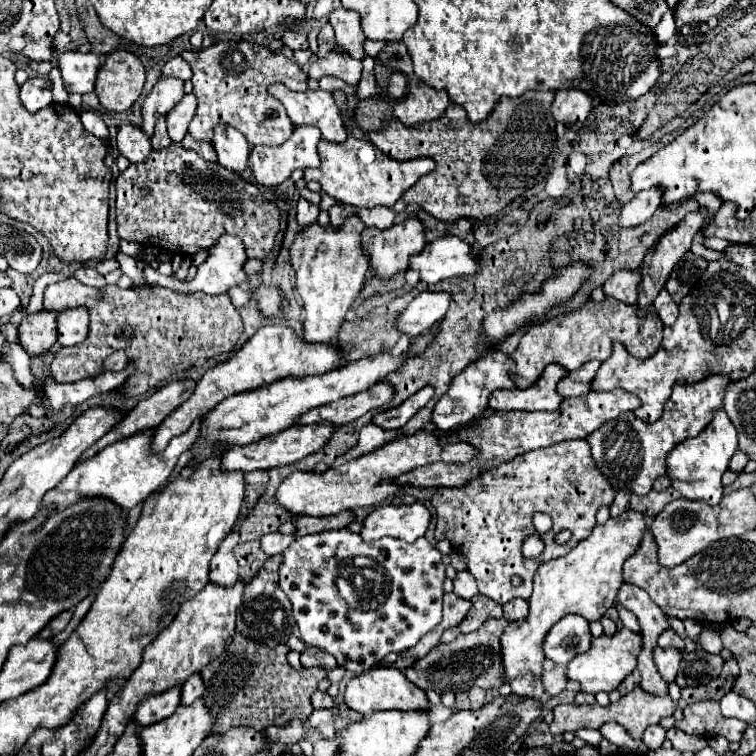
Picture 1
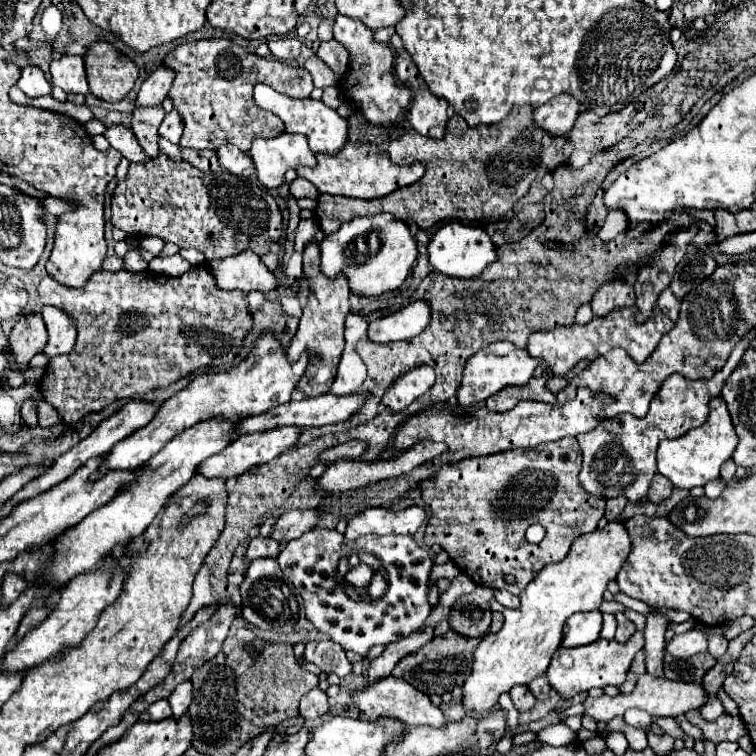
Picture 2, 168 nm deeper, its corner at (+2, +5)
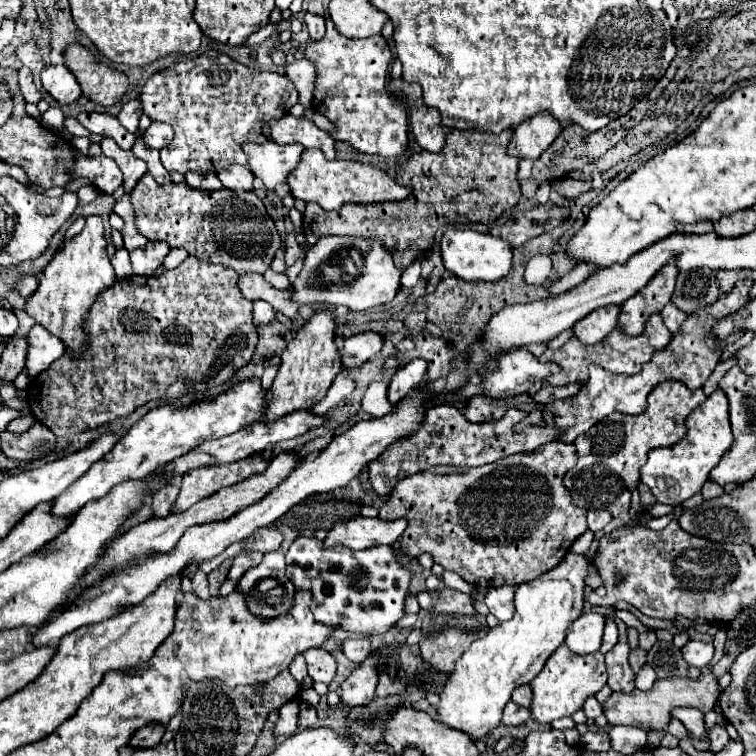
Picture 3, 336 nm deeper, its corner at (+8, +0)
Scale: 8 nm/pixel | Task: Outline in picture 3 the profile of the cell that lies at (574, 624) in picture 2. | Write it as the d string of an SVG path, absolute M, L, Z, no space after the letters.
M595 612L581 614L581 618L577 618L569 626L567 636L565 636L565 644L575 654L597 652L599 646L601 646L603 624L605 624L605 618L601 614L595 614Z

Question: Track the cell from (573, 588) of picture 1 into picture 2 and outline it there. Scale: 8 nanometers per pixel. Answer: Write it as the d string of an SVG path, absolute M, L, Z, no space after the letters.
M621 521L607 523L605 529L597 529L579 537L565 561L545 565L539 575L519 595L521 607L503 611L505 623L497 633L489 633L479 641L473 653L471 675L463 683L461 703L467 713L483 715L497 705L499 695L509 693L511 687L529 683L543 675L553 653L559 649L561 629L575 611L595 611L603 601L607 583L613 581L627 559L631 541Z

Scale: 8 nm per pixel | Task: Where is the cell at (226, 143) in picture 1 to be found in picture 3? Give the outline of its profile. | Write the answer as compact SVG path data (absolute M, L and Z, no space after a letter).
M231 164L225 174L217 174L225 188L229 190L253 190L253 174L247 166Z

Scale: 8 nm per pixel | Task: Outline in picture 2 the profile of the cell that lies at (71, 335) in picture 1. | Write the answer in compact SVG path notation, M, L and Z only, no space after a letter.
M43 307L41 317L43 317L47 333L49 333L49 341L43 349L43 353L47 357L69 353L75 345L75 339L77 339L77 329L71 323L71 319L55 307Z

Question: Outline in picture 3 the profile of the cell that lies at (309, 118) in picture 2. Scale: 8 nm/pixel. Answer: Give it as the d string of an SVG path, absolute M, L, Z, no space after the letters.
M285 114L269 122L271 138L279 144L301 144L303 148L319 148L327 160L335 160L335 140L319 130L313 120L305 116Z

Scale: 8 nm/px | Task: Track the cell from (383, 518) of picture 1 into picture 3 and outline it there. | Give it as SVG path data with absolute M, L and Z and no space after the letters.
M355 516L349 522L337 522L325 538L325 546L331 548L335 544L347 546L351 550L365 550L379 544L393 544L405 532L407 520L381 520L381 518L365 518Z

